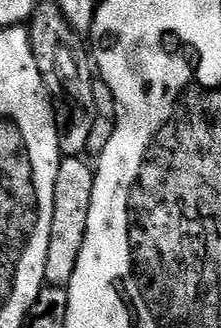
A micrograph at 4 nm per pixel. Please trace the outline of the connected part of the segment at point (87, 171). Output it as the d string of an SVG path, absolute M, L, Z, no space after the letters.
M62 156L59 175L55 175L55 207L51 215L51 243L47 243L45 285L67 287L75 275L75 263L79 263L79 251L83 251L87 231L94 172L94 166L80 156Z

